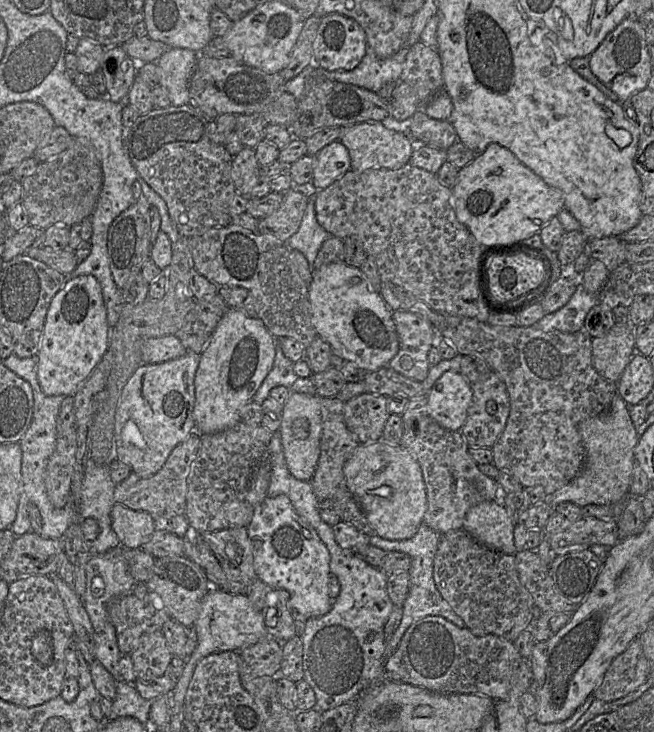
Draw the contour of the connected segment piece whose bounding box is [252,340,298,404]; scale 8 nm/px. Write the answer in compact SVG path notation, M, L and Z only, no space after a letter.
M276 340L275 358L271 370L262 381L259 389L252 397L252 401L262 404L269 397L270 390L276 386L285 386L291 388L298 379L293 369L293 364L283 353L279 343Z

